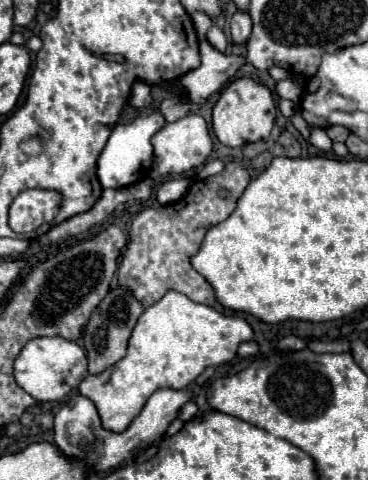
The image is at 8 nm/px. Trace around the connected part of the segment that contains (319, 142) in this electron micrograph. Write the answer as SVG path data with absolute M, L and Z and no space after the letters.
M313 128L313 132L311 132L311 144L313 144L315 148L323 150L323 152L329 152L331 146L333 146L331 138L329 138L321 128Z

